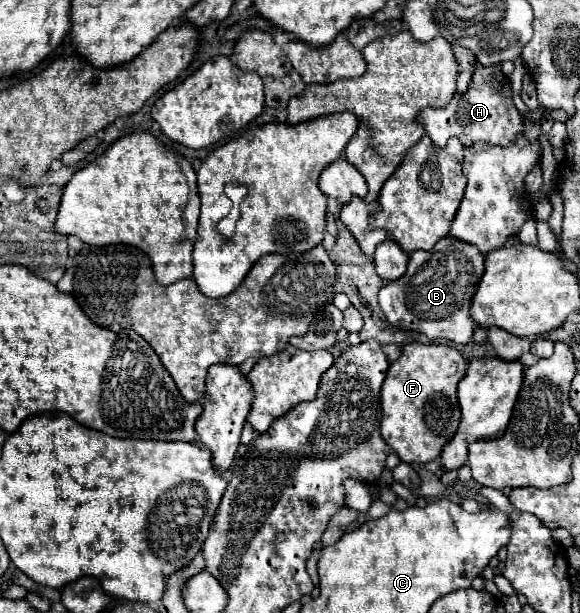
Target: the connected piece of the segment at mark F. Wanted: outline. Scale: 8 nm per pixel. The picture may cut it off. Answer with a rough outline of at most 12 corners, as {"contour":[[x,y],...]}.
{"contour":[[409,343],[381,389],[381,437],[427,463],[459,427],[467,371],[447,345]]}

